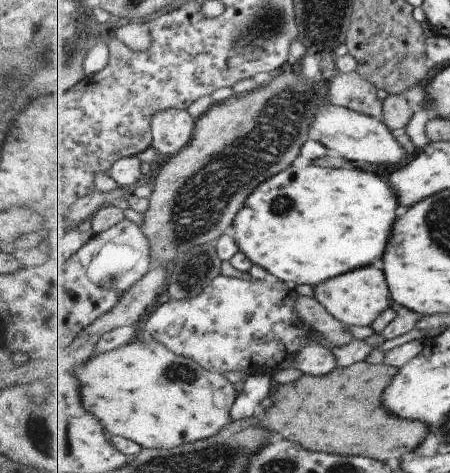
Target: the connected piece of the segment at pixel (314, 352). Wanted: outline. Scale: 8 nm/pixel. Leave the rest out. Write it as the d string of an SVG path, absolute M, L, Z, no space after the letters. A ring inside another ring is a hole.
M321 344L303 346L295 354L295 369L307 375L321 377L331 374L337 368L337 356L331 348Z

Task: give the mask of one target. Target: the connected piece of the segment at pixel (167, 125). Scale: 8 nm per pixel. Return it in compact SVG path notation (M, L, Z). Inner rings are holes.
M186 109L161 110L152 121L152 146L159 154L175 156L191 143L197 120Z

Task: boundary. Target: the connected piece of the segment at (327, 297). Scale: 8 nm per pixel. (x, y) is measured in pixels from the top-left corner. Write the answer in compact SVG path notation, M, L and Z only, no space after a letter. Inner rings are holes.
M363 266L314 286L316 300L346 326L371 327L381 312L391 304L391 290L381 266Z

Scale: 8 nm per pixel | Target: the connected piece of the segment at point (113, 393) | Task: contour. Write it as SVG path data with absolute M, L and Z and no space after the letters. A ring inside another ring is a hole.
M137 340L116 350L93 356L75 371L81 382L85 408L95 414L108 436L126 437L145 449L171 449L215 436L233 422L231 408L237 401L237 388L225 376L207 372L195 360L177 356L167 346L152 340Z

